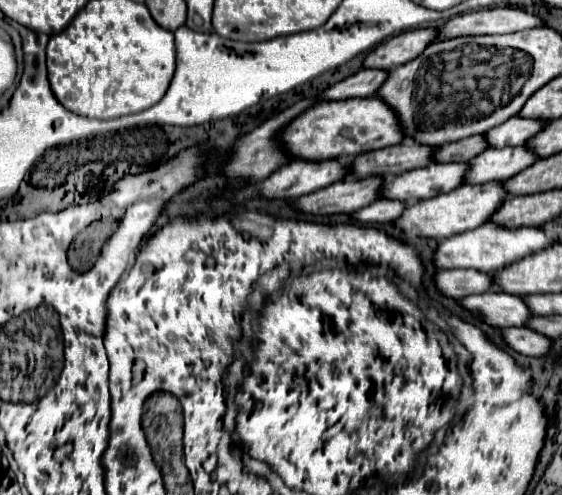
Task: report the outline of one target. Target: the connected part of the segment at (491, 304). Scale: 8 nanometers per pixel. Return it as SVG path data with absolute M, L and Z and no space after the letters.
M504 291L492 293L480 293L480 295L468 295L462 299L462 305L470 311L482 313L484 321L494 327L520 327L526 325L526 321L532 317L532 311L528 311L528 305L524 297L508 295Z

